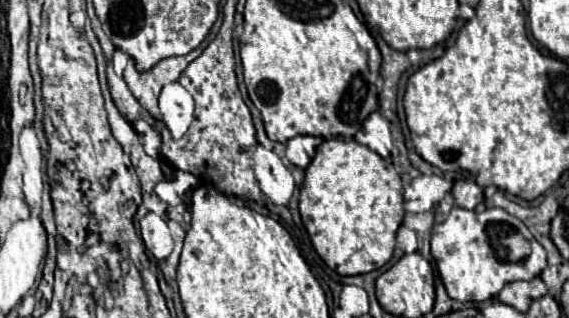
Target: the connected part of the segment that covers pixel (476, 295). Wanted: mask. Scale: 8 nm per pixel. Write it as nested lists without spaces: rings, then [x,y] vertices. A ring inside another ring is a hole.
[[[454,207],[448,219],[440,225],[434,225],[430,249],[436,261],[438,275],[446,287],[446,293],[454,301],[486,301],[500,293],[506,283],[520,281],[520,279],[534,279],[546,267],[546,251],[542,245],[532,243],[534,237],[530,235],[528,227],[510,215],[508,211],[494,207],[494,209],[476,209],[468,211],[462,207]],[[522,237],[528,245],[524,255],[516,251],[516,239]]]

